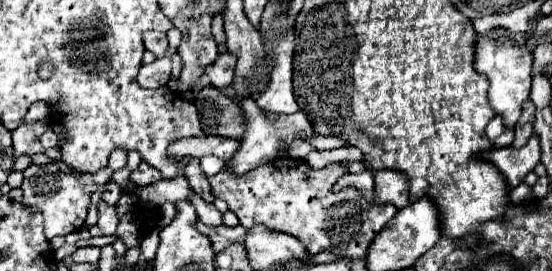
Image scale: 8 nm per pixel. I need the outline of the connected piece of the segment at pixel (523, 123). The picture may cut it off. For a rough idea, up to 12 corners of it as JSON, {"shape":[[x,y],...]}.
{"shape":[[525,101],[515,125],[513,147],[523,147],[533,135],[535,109]]}

